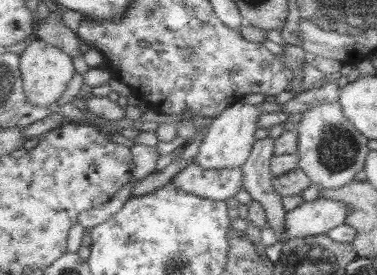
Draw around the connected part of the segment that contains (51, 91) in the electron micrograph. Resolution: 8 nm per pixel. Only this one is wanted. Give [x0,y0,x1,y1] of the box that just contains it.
[20,36,75,107]

